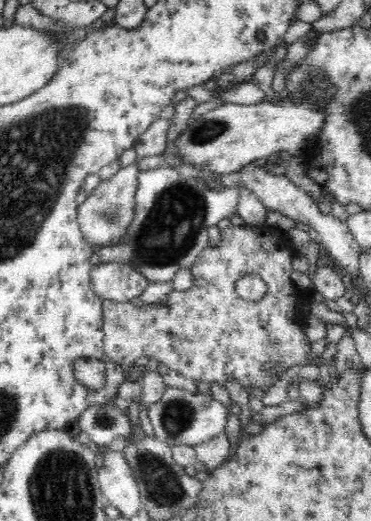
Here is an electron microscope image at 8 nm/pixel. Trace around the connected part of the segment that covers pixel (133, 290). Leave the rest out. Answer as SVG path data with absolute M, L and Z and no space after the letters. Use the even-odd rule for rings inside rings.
M111 262L92 266L91 287L104 302L106 300L126 303L139 298L151 283L136 267L124 262Z

